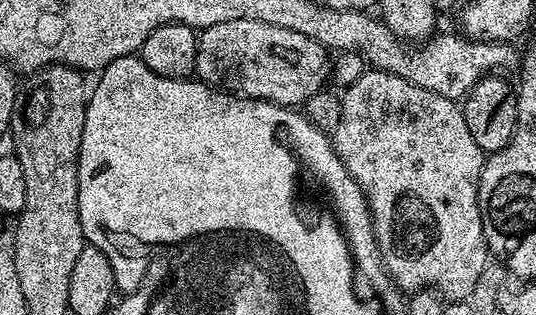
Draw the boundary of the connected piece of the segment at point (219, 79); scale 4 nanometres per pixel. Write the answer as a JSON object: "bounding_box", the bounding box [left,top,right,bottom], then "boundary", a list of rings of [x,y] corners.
{"bounding_box":[193,19,332,109],"boundary":[[[255,19],[220,21],[220,25],[201,28],[193,74],[207,87],[241,93],[247,99],[260,99],[266,105],[275,103],[281,107],[298,109],[306,104],[308,97],[327,86],[332,75],[332,55],[327,48],[312,41],[312,37],[296,33],[296,29],[280,29],[280,25],[268,25]]]}

